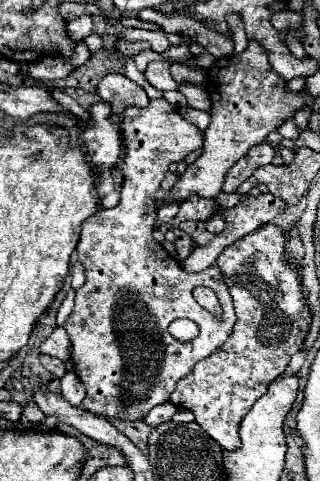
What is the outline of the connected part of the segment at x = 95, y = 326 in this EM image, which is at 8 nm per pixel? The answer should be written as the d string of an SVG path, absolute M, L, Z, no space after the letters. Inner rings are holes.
M164 97L152 99L148 107L128 107L122 113L122 133L126 143L124 163L120 171L124 175L120 203L112 209L96 211L82 223L82 235L78 241L78 261L84 265L86 283L76 291L76 307L64 323L64 329L72 341L72 365L74 373L86 387L86 397L80 407L88 409L100 417L112 417L122 421L140 421L148 415L148 411L160 403L170 399L170 393L176 387L176 381L186 377L192 367L212 355L218 347L224 345L232 327L236 323L236 313L232 305L232 297L228 293L228 285L224 283L224 273L220 267L210 265L200 273L186 273L176 259L172 259L166 249L152 237L158 199L156 193L164 175L168 173L168 165L172 161L182 161L188 153L196 151L204 141L204 133L198 127L192 127L182 115L178 115L176 107L172 107ZM204 285L214 289L222 303L224 319L216 321L204 307L200 307L192 295L194 287ZM174 319L192 319L200 327L200 335L192 341L178 341L168 333L168 325Z

